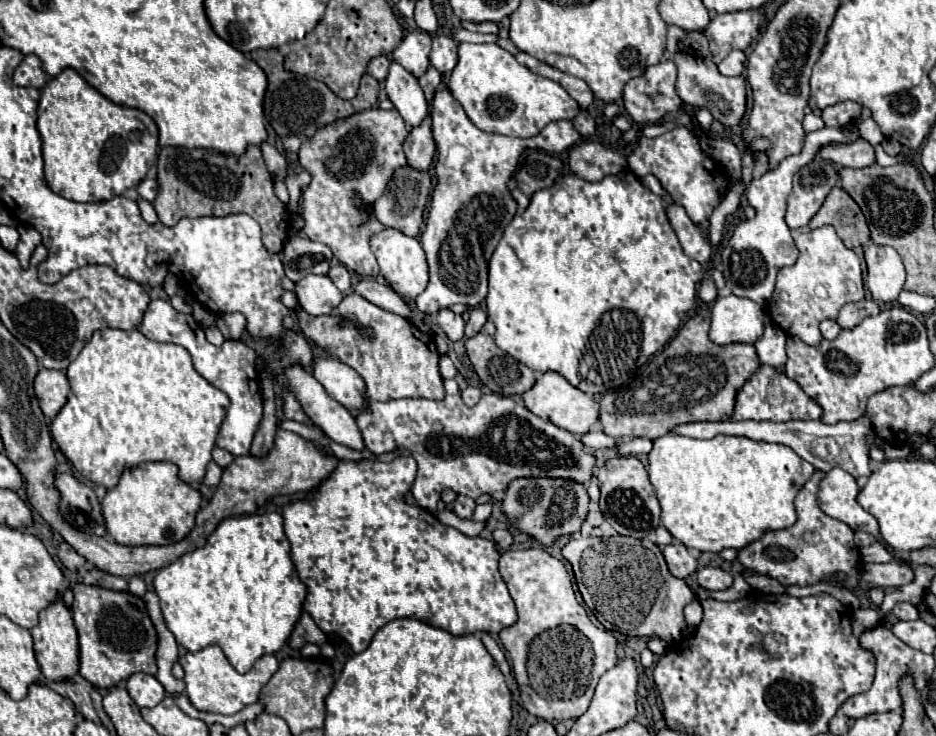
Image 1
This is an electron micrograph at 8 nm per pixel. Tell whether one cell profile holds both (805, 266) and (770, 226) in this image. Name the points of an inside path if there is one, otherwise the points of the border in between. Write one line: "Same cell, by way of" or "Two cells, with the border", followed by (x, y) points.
Two cells, with the border (766, 307), (770, 299), (772, 299), (778, 271), (781, 271), (782, 267), (794, 265), (797, 261), (799, 251), (795, 244), (795, 238)

